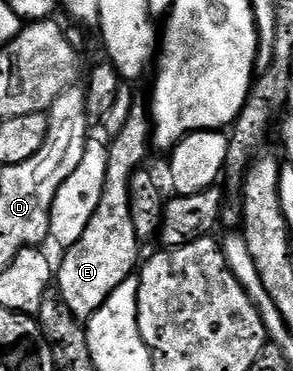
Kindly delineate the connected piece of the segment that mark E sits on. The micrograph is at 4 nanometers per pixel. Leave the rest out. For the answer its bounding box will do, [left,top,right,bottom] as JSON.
[57,103,153,322]

